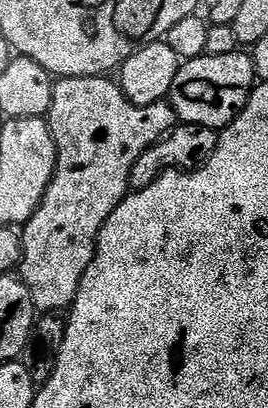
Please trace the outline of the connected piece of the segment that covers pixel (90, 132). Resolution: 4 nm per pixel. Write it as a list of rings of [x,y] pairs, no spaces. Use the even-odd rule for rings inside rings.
[[[108,76],[103,77],[62,77],[54,84],[53,98],[49,108],[48,122],[57,148],[57,166],[51,183],[43,195],[43,203],[31,215],[31,219],[21,229],[21,263],[19,276],[31,291],[33,306],[38,314],[61,313],[72,306],[81,286],[87,267],[97,250],[97,240],[103,231],[103,223],[111,219],[111,211],[119,207],[121,200],[129,196],[131,190],[131,167],[135,159],[147,151],[156,141],[166,137],[173,126],[178,124],[177,113],[165,101],[151,107],[139,107],[123,95],[120,84]]]

